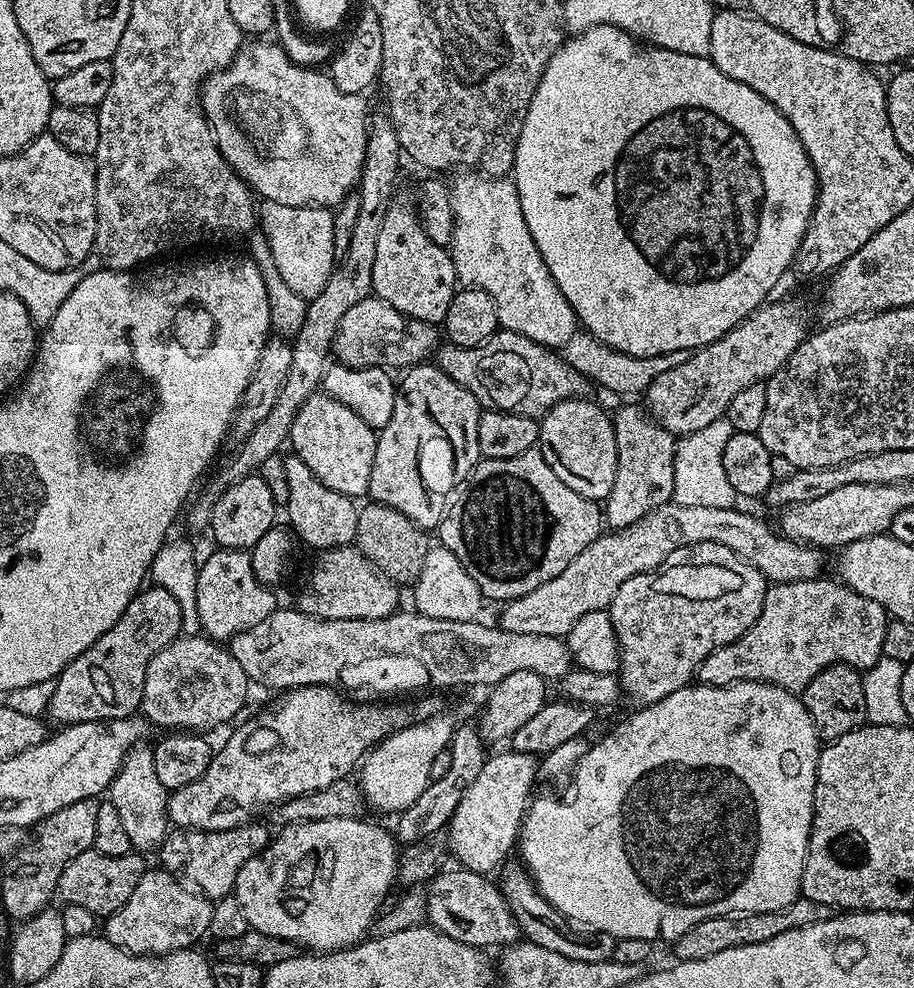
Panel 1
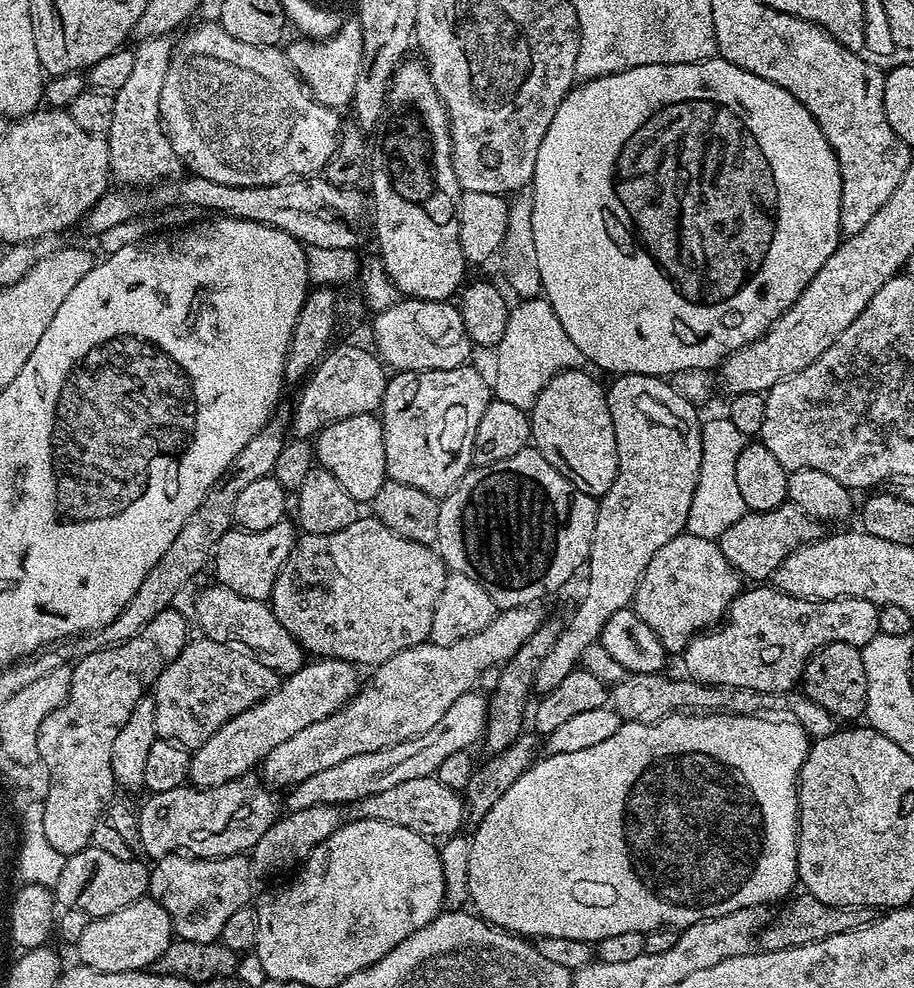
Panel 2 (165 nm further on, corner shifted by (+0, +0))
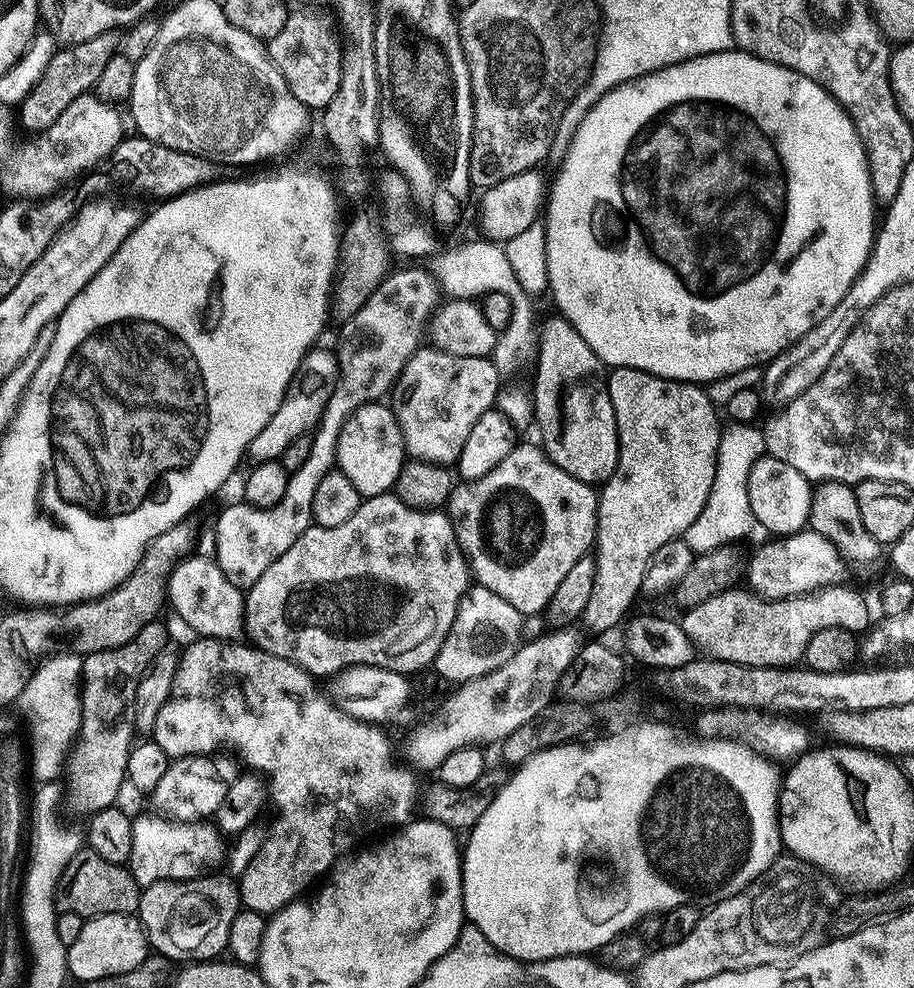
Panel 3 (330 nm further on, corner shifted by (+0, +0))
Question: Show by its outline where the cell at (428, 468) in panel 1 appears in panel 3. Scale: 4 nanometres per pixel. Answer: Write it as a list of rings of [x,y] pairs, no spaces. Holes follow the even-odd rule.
[[[435,346],[421,347],[404,367],[394,389],[396,404],[394,411],[400,433],[404,435],[404,446],[409,457],[427,460],[430,464],[455,465],[462,454],[462,446],[466,446],[466,438],[474,427],[474,422],[482,418],[482,414],[493,411],[497,397],[501,395],[502,381],[493,361],[487,356],[470,358],[455,356],[449,352],[441,352]]]

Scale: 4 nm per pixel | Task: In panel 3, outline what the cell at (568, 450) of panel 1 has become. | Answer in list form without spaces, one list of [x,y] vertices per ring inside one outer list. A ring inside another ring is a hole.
[[[555,318],[548,320],[539,329],[539,351],[536,354],[534,373],[536,385],[530,390],[531,403],[534,409],[534,424],[540,427],[539,443],[544,453],[558,465],[566,474],[578,478],[578,482],[586,482],[593,486],[604,485],[614,474],[620,457],[620,443],[618,442],[618,426],[616,425],[616,411],[610,402],[606,366],[586,346],[586,342],[574,330],[569,320]]]

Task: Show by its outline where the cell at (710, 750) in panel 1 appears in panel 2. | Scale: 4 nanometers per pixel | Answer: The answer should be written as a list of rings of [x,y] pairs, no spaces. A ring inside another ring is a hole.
[[[709,712],[707,714],[677,714],[667,716],[653,724],[621,723],[619,730],[614,733],[614,738],[606,738],[598,746],[589,746],[587,750],[574,750],[574,754],[545,755],[544,760],[537,759],[527,770],[520,775],[510,786],[506,794],[485,814],[483,820],[475,825],[476,833],[472,836],[472,845],[468,848],[468,896],[472,899],[471,907],[489,924],[506,932],[511,932],[521,938],[574,938],[575,940],[587,940],[599,942],[610,938],[614,934],[630,934],[631,932],[643,932],[645,934],[656,931],[657,928],[671,928],[683,930],[692,924],[702,922],[706,918],[718,918],[722,914],[730,914],[734,910],[742,910],[750,906],[772,906],[775,900],[780,900],[792,887],[797,887],[796,875],[796,841],[798,839],[798,785],[800,783],[799,768],[804,765],[808,757],[810,738],[804,732],[801,724],[788,718],[765,718],[763,716],[735,716],[729,712]]]

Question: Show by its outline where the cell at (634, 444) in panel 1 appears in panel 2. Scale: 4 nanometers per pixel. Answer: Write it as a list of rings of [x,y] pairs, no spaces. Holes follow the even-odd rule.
[[[620,374],[611,385],[607,385],[610,418],[614,422],[614,438],[618,446],[618,470],[610,490],[599,497],[596,505],[594,538],[590,546],[586,573],[588,585],[584,588],[584,597],[572,617],[567,617],[567,626],[562,630],[558,642],[554,642],[552,652],[542,658],[538,672],[534,674],[533,689],[543,694],[554,690],[566,674],[580,663],[580,656],[586,646],[597,643],[602,634],[602,626],[618,610],[629,607],[636,595],[636,587],[650,566],[650,558],[670,542],[670,538],[681,535],[687,529],[690,502],[694,502],[694,486],[698,486],[698,470],[702,466],[702,434],[697,405],[682,397],[678,390],[672,388],[667,379],[659,376],[642,374]]]

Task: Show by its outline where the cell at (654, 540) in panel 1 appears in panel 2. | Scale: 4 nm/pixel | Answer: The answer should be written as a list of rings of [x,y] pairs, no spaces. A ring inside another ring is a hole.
[[[527,604],[497,611],[485,628],[450,646],[425,642],[398,650],[394,658],[386,658],[386,662],[371,669],[372,677],[365,684],[363,681],[362,687],[344,707],[274,746],[262,761],[263,783],[272,790],[287,790],[310,778],[310,774],[318,774],[329,766],[338,766],[338,762],[346,762],[346,758],[354,758],[354,754],[386,750],[386,746],[398,746],[398,742],[426,734],[426,730],[442,722],[442,714],[446,714],[462,694],[477,687],[483,672],[492,672],[518,654],[522,642],[526,642],[546,619],[545,613],[538,609]]]

